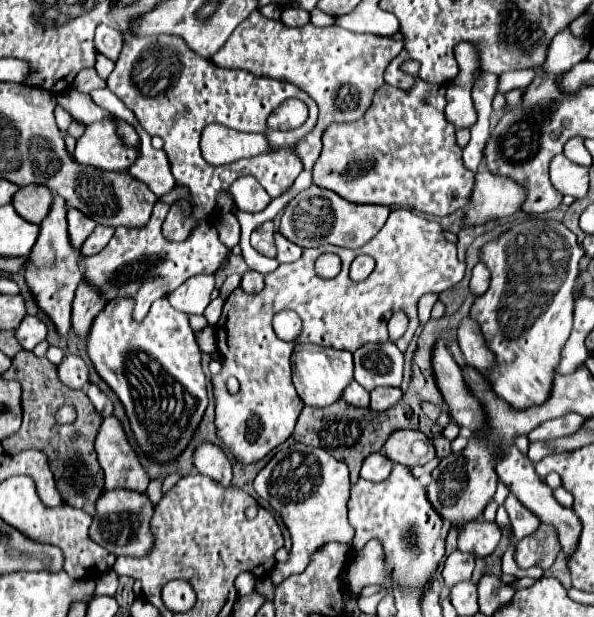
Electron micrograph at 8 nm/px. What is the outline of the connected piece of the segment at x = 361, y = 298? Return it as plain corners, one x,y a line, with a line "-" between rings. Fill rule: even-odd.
395,208
391,210
385,226
359,250
359,254
369,254
375,258
377,266
371,274
371,278
363,282
353,282
349,278
349,264
357,256
357,250
347,250
347,248
337,248
337,246
319,246
319,248
307,248
303,250
303,256
297,262
291,264
281,264
277,270
269,272
265,276
265,288
259,294
245,294
241,288
235,288
231,296
225,300
225,346
221,346
221,372
211,378
213,386
213,398
215,398
215,428
217,428
217,438
221,440
223,448
241,464
253,464
267,456
273,448
283,444
297,422
299,412
303,410
303,402
297,396
293,388
291,378
290,358
293,354
295,344
317,344
317,346
329,346
329,348
339,348
339,350
349,350
355,352
359,346
365,342
387,342
387,322
395,312
405,312
409,316
409,326
407,332
395,340
395,346
405,352
415,330
417,330
417,302
423,294
435,292
441,294
455,286
457,282
463,280
465,276
465,264
457,260
457,248
453,242
445,240
441,236
441,224
435,220
427,220
425,216
419,216
411,210
401,210
-
321,252
333,252
341,256
343,268
341,272
331,278
331,280
321,280
315,274
315,258
-
281,310
293,310
301,316
303,328
301,334
295,342
285,342
277,338
277,334
271,328
271,320
277,312
-
235,376
241,384
239,392
229,396
225,394
225,378

